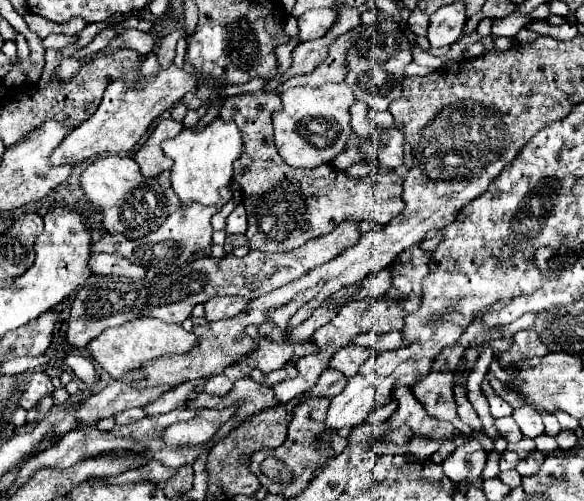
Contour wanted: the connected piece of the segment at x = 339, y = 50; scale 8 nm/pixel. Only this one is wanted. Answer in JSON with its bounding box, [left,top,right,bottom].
[275,27,361,95]

